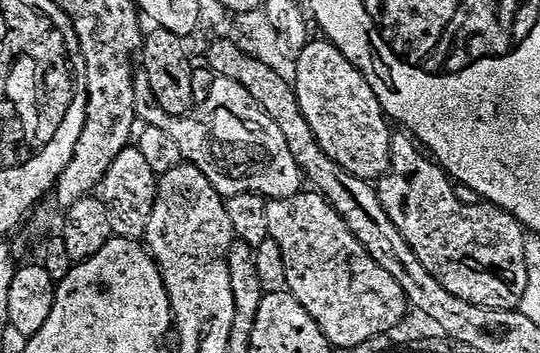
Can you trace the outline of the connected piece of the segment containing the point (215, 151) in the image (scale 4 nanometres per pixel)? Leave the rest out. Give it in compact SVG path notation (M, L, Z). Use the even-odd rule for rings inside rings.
M141 69L135 70L132 93L135 116L145 126L164 129L164 133L180 145L183 160L196 165L196 169L212 181L219 195L225 197L232 193L255 191L272 200L292 197L292 193L303 190L304 176L292 157L292 149L288 149L288 141L284 141L284 133L280 133L276 121L268 117L256 100L246 99L246 95L238 91L235 79L215 77L206 100L184 115L170 115L160 109L148 85L146 72ZM218 87L222 87L222 91L218 91ZM230 87L234 87L234 99L222 99Z

